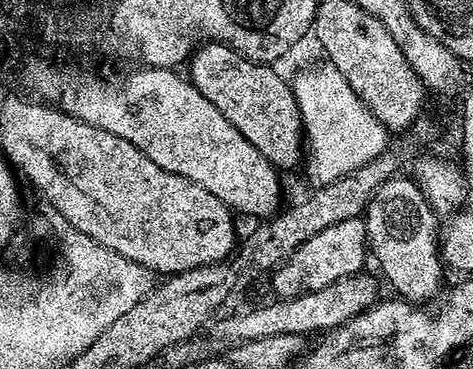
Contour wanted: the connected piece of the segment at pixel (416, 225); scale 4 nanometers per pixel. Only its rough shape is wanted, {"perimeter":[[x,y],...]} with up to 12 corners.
{"perimeter":[[391,177],[364,212],[384,281],[411,303],[443,292],[440,217]]}

